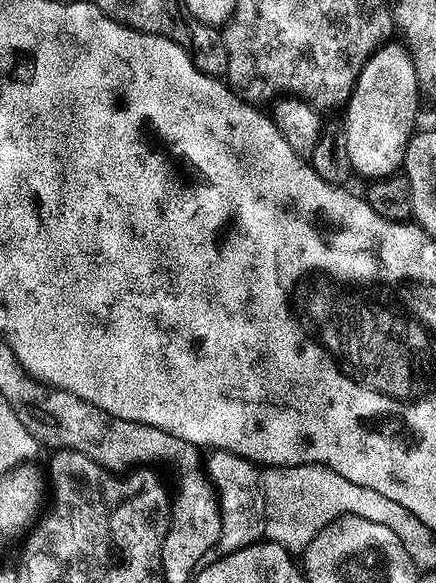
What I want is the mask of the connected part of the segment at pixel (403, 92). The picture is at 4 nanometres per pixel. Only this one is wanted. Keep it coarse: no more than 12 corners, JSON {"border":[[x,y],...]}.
{"border":[[382,45],[344,106],[355,174],[402,168],[416,132],[416,67]]}

